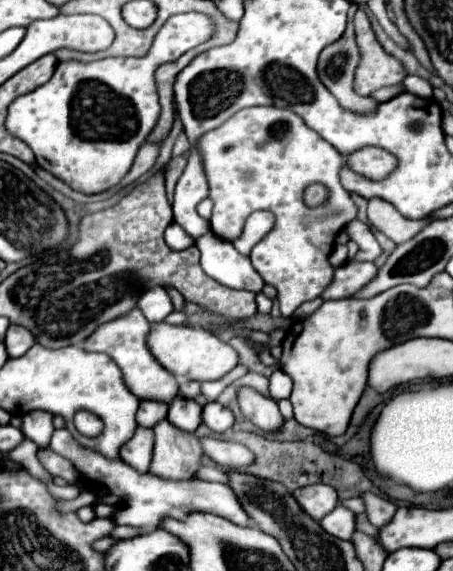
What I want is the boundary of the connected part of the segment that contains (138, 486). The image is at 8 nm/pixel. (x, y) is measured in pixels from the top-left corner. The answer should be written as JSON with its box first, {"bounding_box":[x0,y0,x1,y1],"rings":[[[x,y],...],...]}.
{"bounding_box":[50,429,252,527],"rings":[[[56,429],[50,441],[50,449],[56,451],[58,455],[66,457],[72,461],[72,465],[76,467],[76,471],[94,481],[100,483],[104,487],[108,487],[110,493],[118,495],[124,499],[124,509],[118,509],[112,519],[116,525],[132,525],[132,527],[158,527],[158,523],[164,517],[174,517],[174,519],[186,519],[188,513],[192,511],[204,511],[204,513],[214,513],[218,517],[224,517],[240,527],[250,527],[252,519],[248,519],[248,513],[244,511],[244,507],[240,507],[240,501],[236,499],[236,493],[222,483],[208,483],[208,481],[200,481],[200,479],[192,479],[192,481],[168,481],[168,479],[160,479],[154,477],[150,473],[138,473],[136,469],[132,469],[130,465],[126,465],[124,461],[116,459],[110,461],[90,449],[80,447],[72,435],[66,429]]]}

